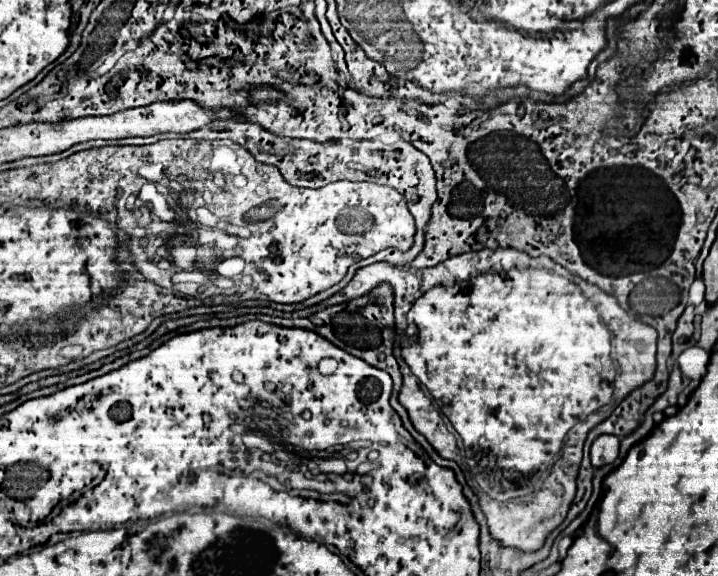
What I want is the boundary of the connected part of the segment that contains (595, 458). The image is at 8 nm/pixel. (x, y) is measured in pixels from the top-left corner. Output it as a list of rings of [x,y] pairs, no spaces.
[[[610,434],[598,436],[590,450],[592,466],[602,468],[606,464],[612,464],[618,458],[618,446],[620,446],[620,440],[616,436],[610,436]]]

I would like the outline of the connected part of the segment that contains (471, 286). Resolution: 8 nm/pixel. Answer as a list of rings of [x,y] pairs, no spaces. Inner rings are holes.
[[[484,248],[476,252],[458,254],[448,258],[446,262],[440,262],[438,266],[414,272],[406,272],[406,268],[392,266],[388,262],[376,262],[356,272],[354,280],[368,282],[370,274],[370,280],[382,280],[394,286],[394,304],[396,304],[394,326],[398,338],[406,330],[406,314],[408,314],[408,330],[406,338],[402,340],[402,358],[410,366],[412,374],[402,374],[404,384],[398,394],[398,402],[408,410],[414,428],[432,444],[432,448],[442,458],[458,460],[460,458],[458,446],[442,414],[452,422],[452,426],[456,428],[456,432],[464,442],[464,456],[468,460],[468,468],[474,480],[490,498],[494,498],[494,500],[482,498],[480,504],[488,520],[492,540],[496,540],[500,546],[512,546],[518,552],[536,552],[544,546],[548,534],[564,522],[570,510],[570,504],[576,494],[576,476],[582,460],[582,446],[586,434],[604,418],[608,418],[612,408],[619,404],[624,396],[628,396],[632,390],[652,380],[656,370],[658,334],[652,326],[628,316],[628,312],[624,310],[628,311],[629,306],[618,308],[614,298],[602,294],[604,290],[570,273],[547,256],[532,258],[514,248],[506,250],[498,248],[494,254],[492,252],[494,250]],[[447,281],[459,281],[460,284],[438,286]],[[416,378],[428,388],[430,396],[434,398],[442,414],[434,408],[434,402],[424,394]],[[558,452],[560,456],[556,458],[552,474],[548,476],[542,490],[530,504],[520,506],[514,502],[508,504],[496,502],[520,498],[518,494],[524,494],[526,490],[518,488],[526,488],[526,478],[530,480],[532,472],[538,472],[540,468],[550,464]]]

